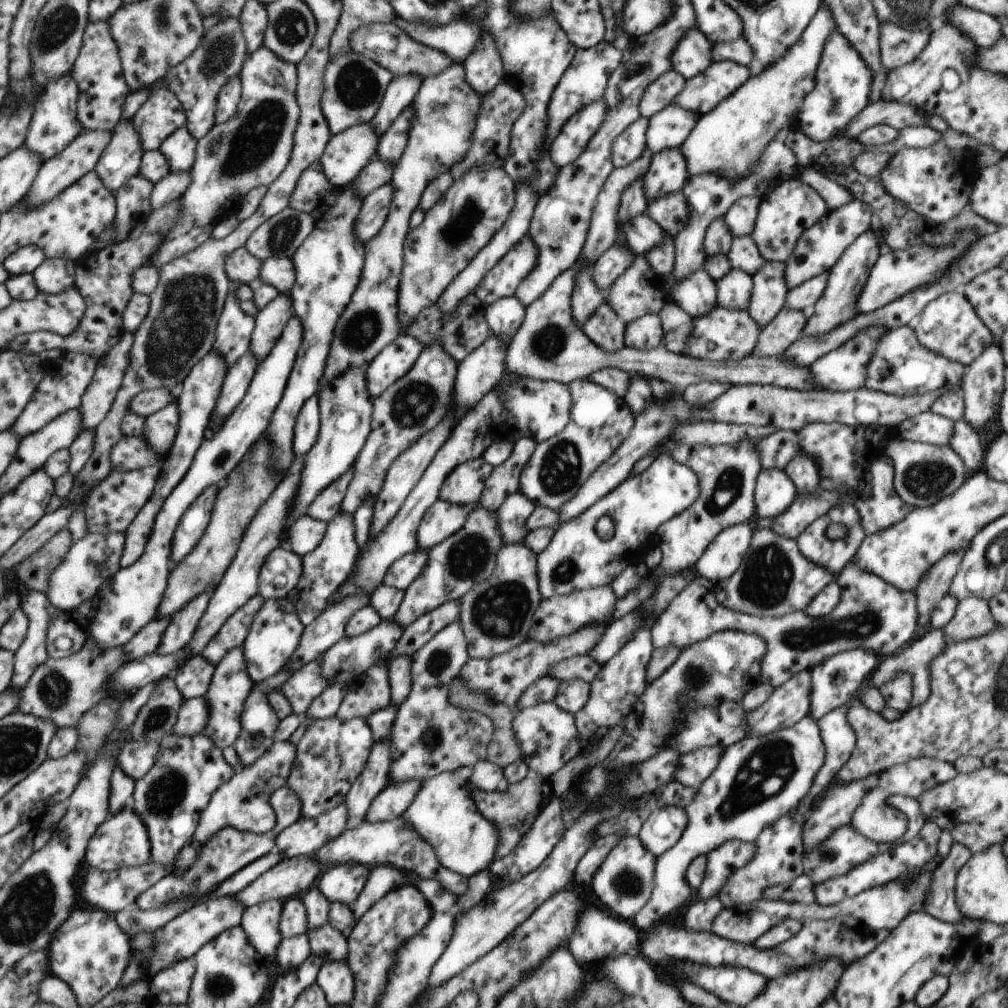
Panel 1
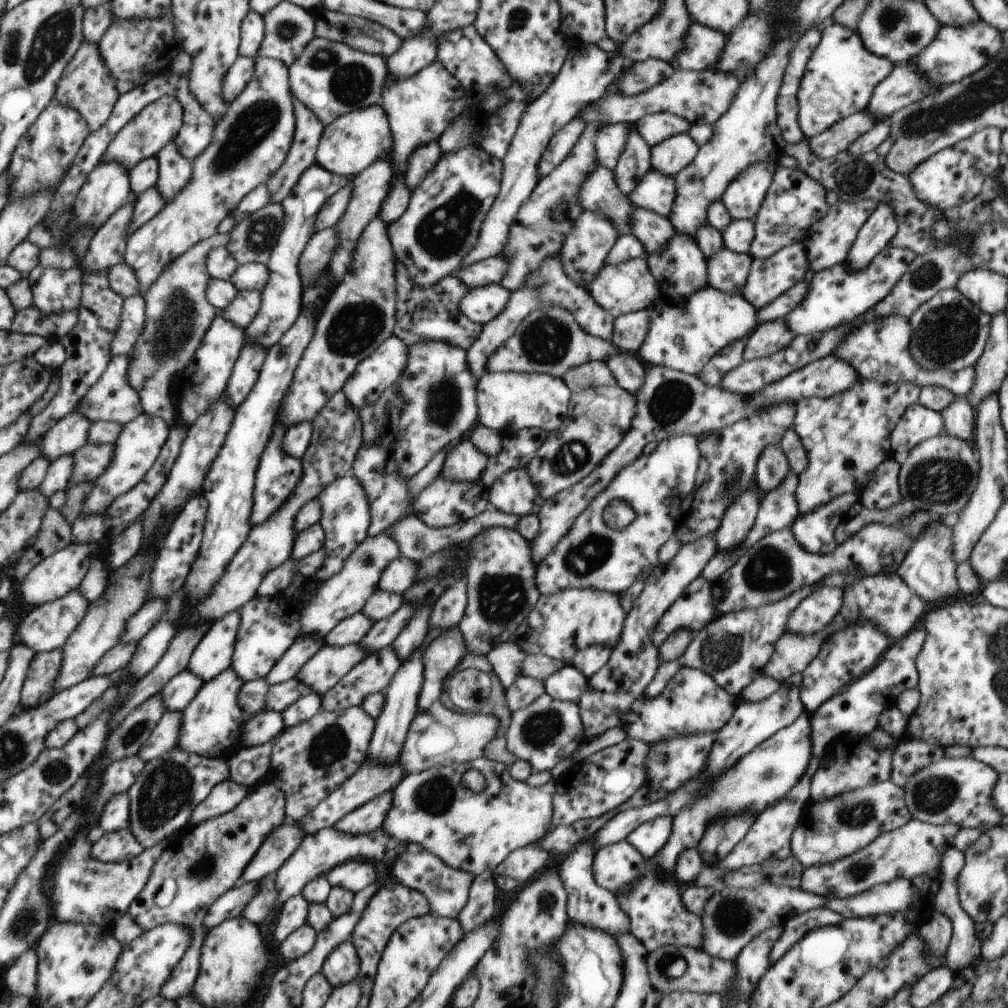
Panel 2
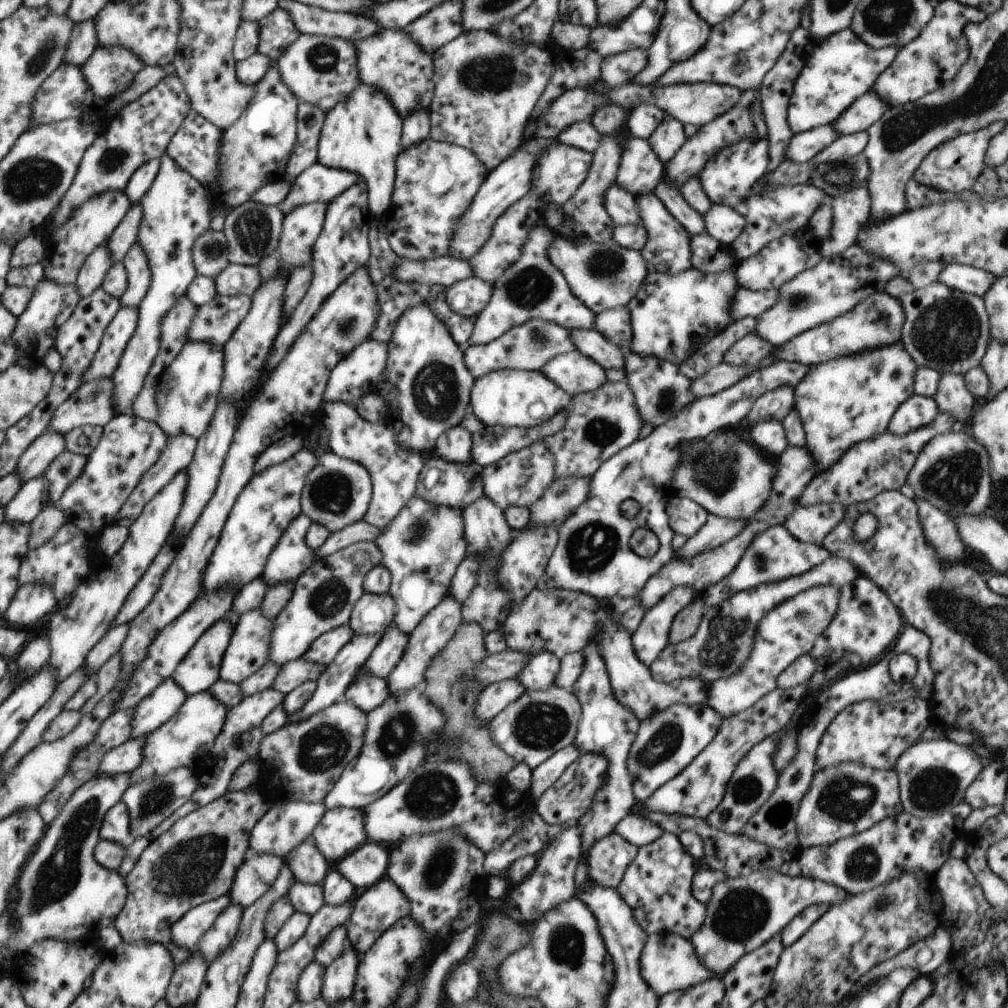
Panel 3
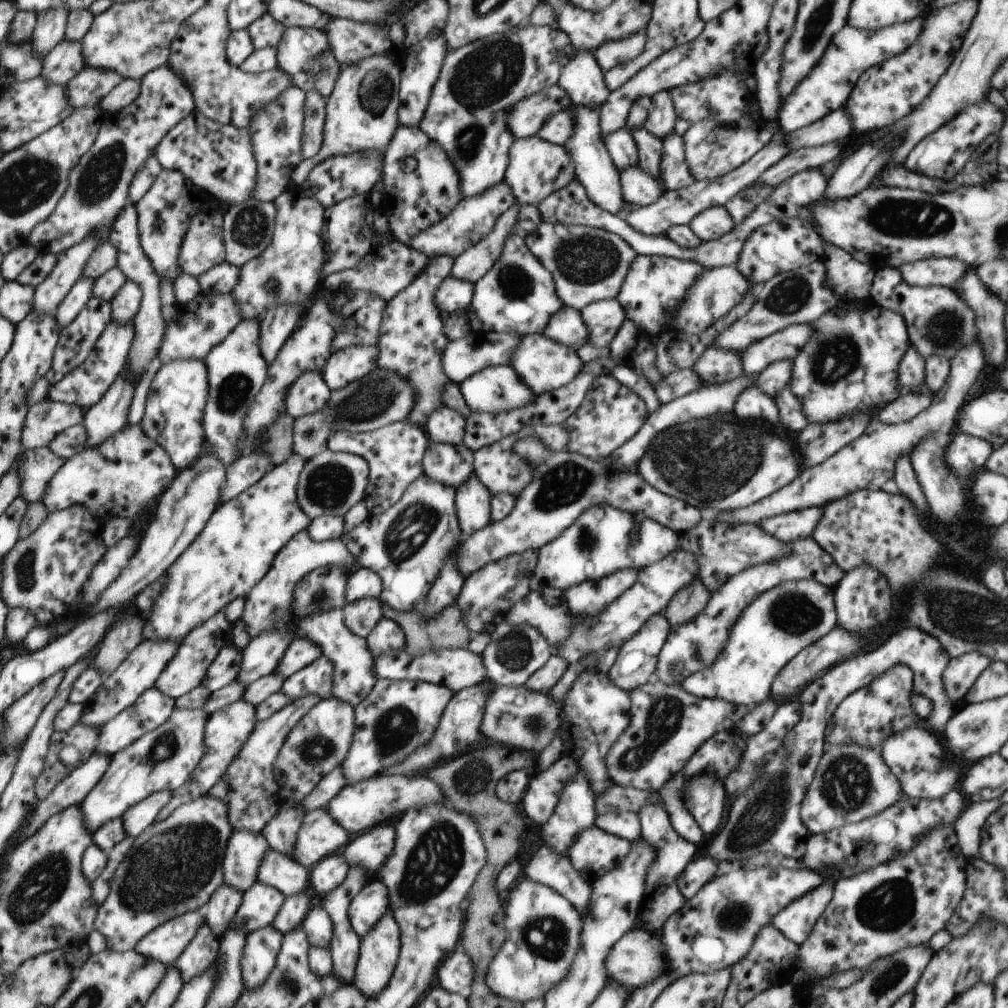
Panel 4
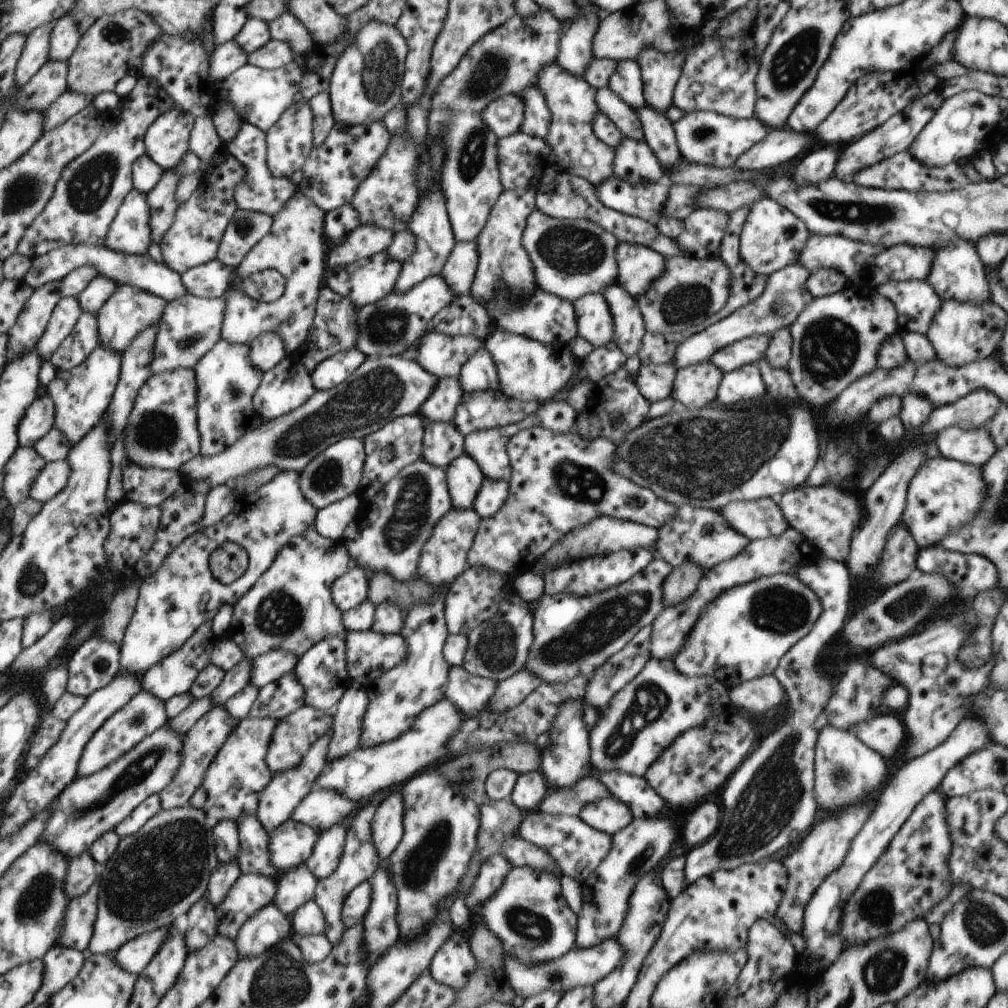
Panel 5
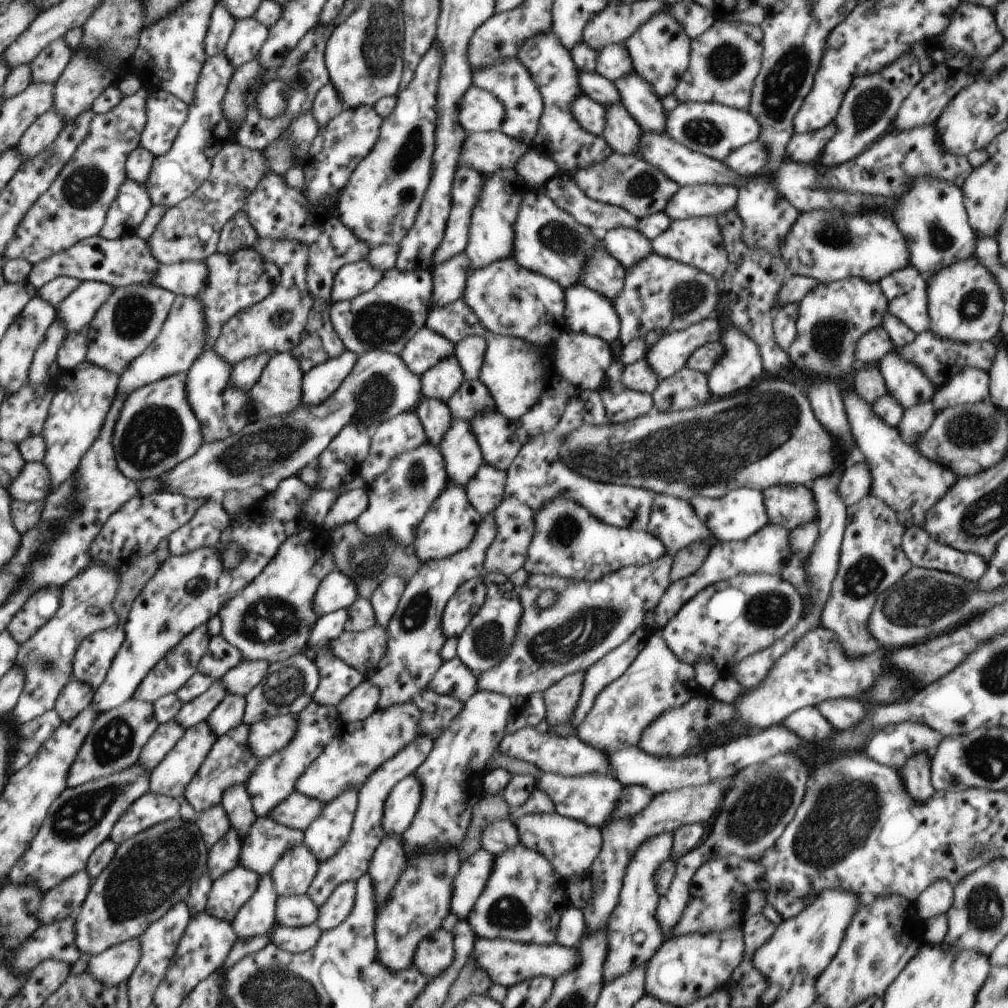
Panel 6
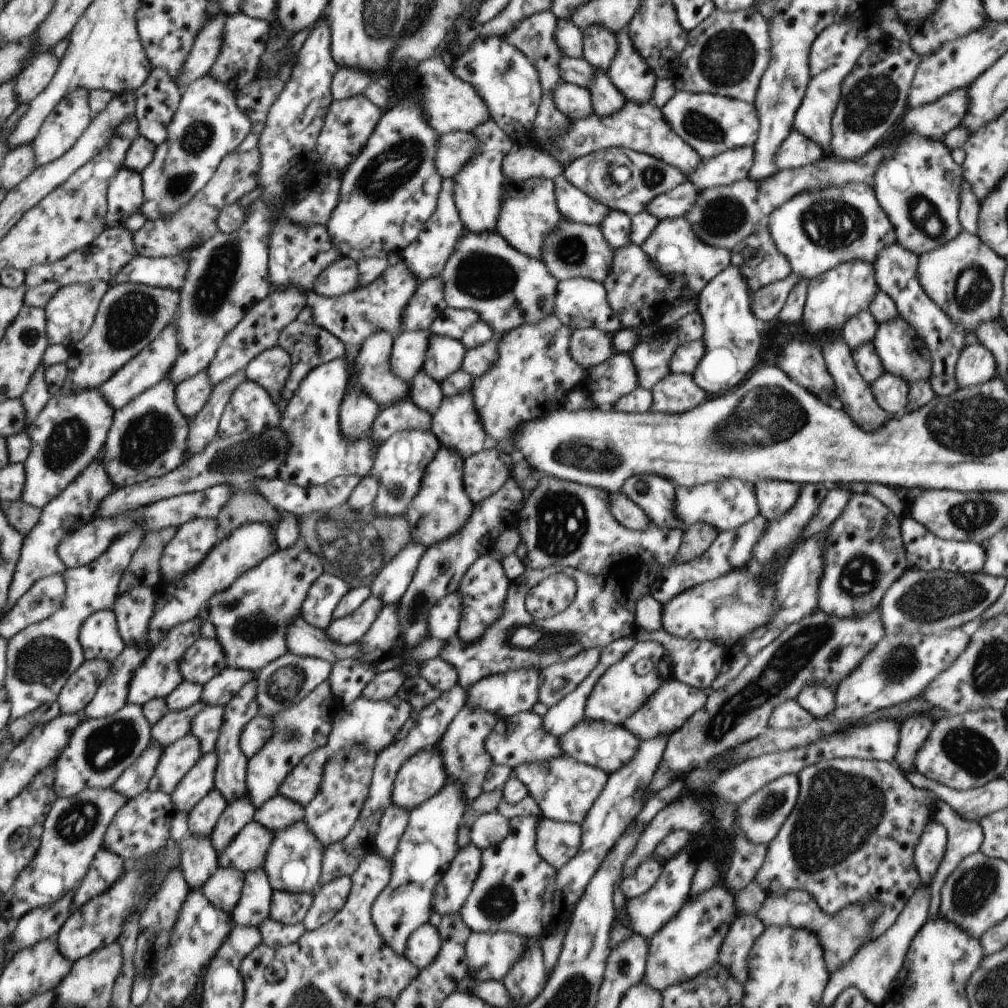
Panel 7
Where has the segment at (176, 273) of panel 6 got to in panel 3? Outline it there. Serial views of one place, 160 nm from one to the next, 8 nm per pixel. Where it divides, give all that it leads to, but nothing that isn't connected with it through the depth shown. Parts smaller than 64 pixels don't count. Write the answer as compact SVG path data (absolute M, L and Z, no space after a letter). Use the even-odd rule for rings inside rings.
M228 263L214 279L218 295L248 295L252 297L262 284L257 265Z

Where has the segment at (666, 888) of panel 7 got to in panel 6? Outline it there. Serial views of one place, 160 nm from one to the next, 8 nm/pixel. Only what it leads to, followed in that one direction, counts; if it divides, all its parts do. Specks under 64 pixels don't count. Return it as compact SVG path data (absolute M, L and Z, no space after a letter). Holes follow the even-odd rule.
M788 751L784 759L770 758L764 763L751 764L736 773L730 792L724 796L722 810L716 816L710 836L704 844L696 846L678 860L676 876L670 883L670 890L658 901L656 918L664 936L679 923L690 898L689 882L704 862L726 856L760 861L763 854L776 844L777 838L784 832L786 825L794 820L796 811L803 803L809 776L806 764L792 751Z

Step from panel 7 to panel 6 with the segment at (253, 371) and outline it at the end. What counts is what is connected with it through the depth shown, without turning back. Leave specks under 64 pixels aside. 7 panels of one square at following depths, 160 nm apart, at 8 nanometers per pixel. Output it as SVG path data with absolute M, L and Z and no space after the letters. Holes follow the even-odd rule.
M272 353L268 364L264 366L260 378L248 392L254 400L254 413L257 418L269 418L286 415L302 404L302 376L298 360L291 353Z

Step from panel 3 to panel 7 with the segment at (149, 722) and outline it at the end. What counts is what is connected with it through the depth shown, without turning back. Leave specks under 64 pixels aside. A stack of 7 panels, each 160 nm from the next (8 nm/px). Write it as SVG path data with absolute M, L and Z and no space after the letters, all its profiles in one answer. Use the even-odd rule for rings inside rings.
M127 702L114 715L97 719L85 718L74 730L70 743L54 764L57 796L74 796L87 788L112 787L122 771L142 754L150 742L151 724L145 719L143 706Z

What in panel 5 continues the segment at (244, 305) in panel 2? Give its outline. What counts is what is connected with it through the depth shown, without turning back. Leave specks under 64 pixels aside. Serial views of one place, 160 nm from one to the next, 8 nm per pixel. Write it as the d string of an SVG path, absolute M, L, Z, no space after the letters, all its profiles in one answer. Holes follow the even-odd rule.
M186 294L178 300L168 303L158 326L153 361L149 366L152 375L170 372L177 368L193 369L200 358L221 339L225 312L224 296L206 298Z

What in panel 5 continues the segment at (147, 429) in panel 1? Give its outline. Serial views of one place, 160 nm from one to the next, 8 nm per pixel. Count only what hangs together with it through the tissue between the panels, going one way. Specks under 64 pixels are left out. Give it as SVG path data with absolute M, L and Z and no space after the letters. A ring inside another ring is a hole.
M67 459L47 462L33 480L29 496L43 503L48 502L66 486L70 473ZM128 462L122 467L122 490L124 490L121 504L125 502L137 502L141 506L158 507L166 498L172 496L181 486L181 475L172 469L156 467L143 467L136 463Z

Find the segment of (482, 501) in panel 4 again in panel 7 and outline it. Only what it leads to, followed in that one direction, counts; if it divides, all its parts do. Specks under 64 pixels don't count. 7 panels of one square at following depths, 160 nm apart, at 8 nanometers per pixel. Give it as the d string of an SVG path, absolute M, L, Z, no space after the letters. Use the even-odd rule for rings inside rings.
M471 392L444 397L431 417L430 431L442 447L453 450L463 460L484 450L485 430Z

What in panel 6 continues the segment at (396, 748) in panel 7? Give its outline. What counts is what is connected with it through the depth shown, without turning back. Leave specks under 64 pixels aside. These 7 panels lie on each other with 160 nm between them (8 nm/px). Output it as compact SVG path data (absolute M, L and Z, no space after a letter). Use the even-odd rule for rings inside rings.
M425 734L419 735L416 740L412 740L398 752L394 758L386 760L380 768L376 768L361 787L358 798L358 806L353 819L348 841L340 848L334 856L320 860L318 871L314 881L310 884L307 896L316 904L316 907L326 904L330 894L334 892L338 884L342 882L358 881L362 874L368 872L370 860L372 860L378 844L385 836L382 820L384 818L385 803L392 791L392 788L406 778L408 774L415 772L416 769L426 760L427 754L432 750L434 740Z

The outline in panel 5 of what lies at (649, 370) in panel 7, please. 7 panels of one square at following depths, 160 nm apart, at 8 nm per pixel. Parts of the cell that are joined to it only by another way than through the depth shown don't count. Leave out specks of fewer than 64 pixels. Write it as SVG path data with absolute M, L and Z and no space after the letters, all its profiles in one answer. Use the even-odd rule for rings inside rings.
M796 264L772 273L766 281L764 292L754 300L734 311L730 316L708 326L679 344L676 358L672 364L676 368L698 364L709 360L711 356L733 342L758 335L773 335L780 329L788 329L798 315L813 301L813 296L806 286L811 275L809 268Z

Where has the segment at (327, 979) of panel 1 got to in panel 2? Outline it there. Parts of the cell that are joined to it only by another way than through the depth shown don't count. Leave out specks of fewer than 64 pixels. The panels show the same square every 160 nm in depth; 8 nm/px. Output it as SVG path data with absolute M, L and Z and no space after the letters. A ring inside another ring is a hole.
M350 940L339 944L323 963L321 973L334 987L345 985L357 978L359 958Z

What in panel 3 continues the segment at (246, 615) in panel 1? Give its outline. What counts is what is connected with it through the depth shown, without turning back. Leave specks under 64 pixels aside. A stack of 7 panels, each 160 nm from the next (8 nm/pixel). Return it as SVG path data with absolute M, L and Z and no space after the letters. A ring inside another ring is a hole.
M229 612L226 614L224 620L215 622L207 631L203 634L198 642L189 650L188 654L184 657L184 660L178 664L176 670L173 672L172 678L175 683L183 688L186 696L190 696L202 691L208 691L209 688L220 679L220 667L224 653L229 645L232 633L235 631L235 626L239 621L238 614L236 612Z

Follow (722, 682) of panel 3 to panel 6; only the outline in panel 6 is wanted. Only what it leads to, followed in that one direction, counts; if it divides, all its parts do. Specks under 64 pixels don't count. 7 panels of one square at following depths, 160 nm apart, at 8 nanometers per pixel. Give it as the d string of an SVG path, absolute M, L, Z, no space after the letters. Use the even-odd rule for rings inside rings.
M764 572L746 575L744 573L728 580L710 584L693 596L678 610L676 616L660 630L668 648L682 662L696 665L709 661L720 671L720 676L732 676L733 668L750 655L771 647L783 638L800 622L802 618L803 596L780 575Z

